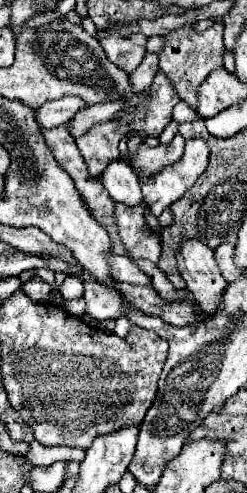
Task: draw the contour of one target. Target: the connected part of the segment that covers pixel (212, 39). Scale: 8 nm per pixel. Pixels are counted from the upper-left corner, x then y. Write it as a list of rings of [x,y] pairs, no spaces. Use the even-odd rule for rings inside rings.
[[[217,22],[199,34],[193,30],[193,26],[183,26],[181,30],[167,34],[165,40],[165,48],[159,52],[159,68],[175,84],[181,100],[197,100],[197,86],[211,70],[223,66],[223,24]]]

